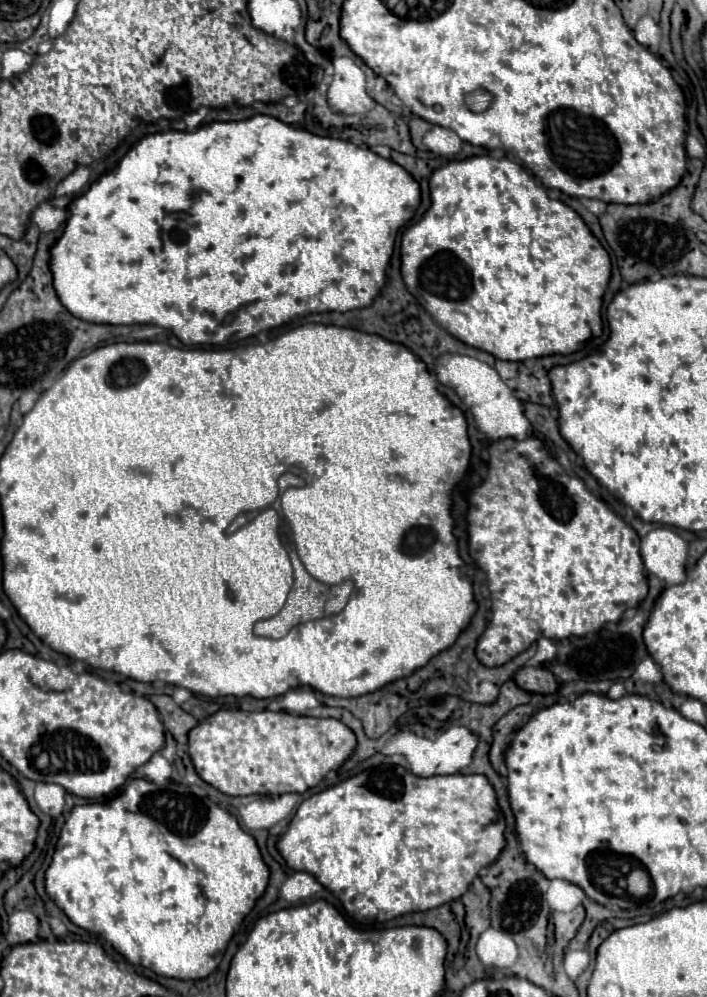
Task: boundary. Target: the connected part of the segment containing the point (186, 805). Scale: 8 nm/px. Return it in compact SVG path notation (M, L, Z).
M132 779L124 791L108 801L102 803L86 803L86 805L78 805L70 811L70 817L66 819L50 867L46 869L46 893L50 895L50 899L66 913L66 917L92 933L102 935L122 957L126 957L130 963L134 965L142 965L152 969L156 975L162 977L172 977L172 979L204 979L208 977L220 963L228 941L232 939L232 935L238 931L242 919L250 913L250 909L254 907L256 899L264 893L266 885L268 885L268 867L264 865L258 845L254 841L252 835L248 835L236 821L236 817L232 813L228 813L226 809L220 809L218 805L214 805L208 797L198 797L192 795L190 789L186 785L178 785L178 783L166 783L166 785L156 785L148 779Z

